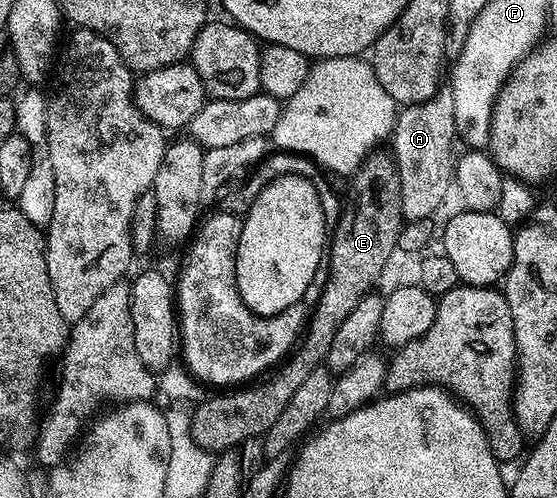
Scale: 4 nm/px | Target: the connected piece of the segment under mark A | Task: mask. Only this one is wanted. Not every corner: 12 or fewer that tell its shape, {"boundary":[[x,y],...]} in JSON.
{"boundary":[[448,86],[397,113],[402,215],[451,195],[456,105]]}

